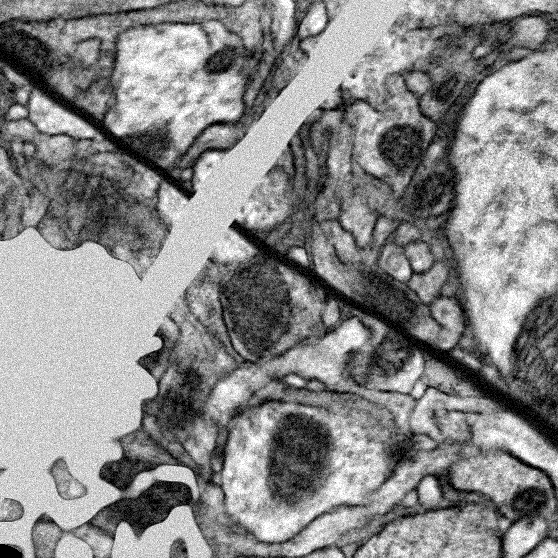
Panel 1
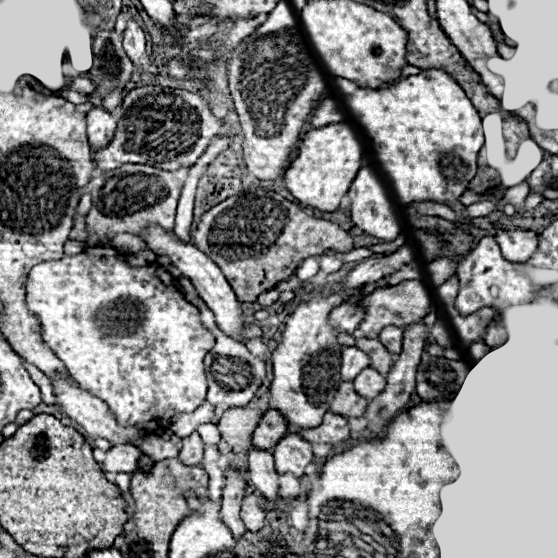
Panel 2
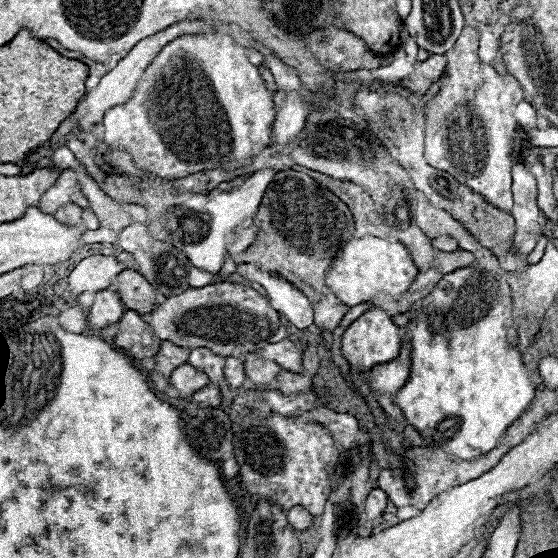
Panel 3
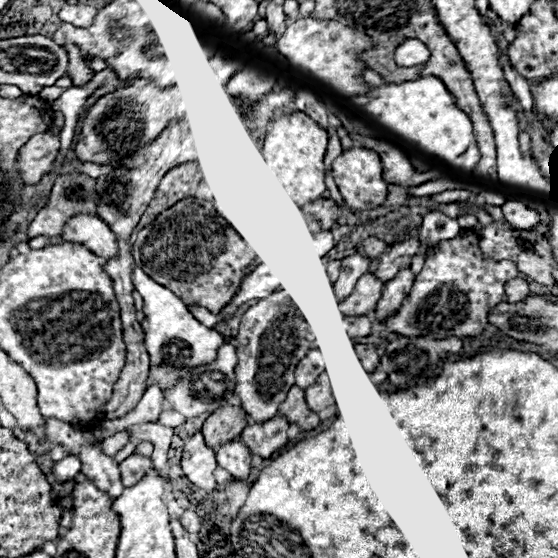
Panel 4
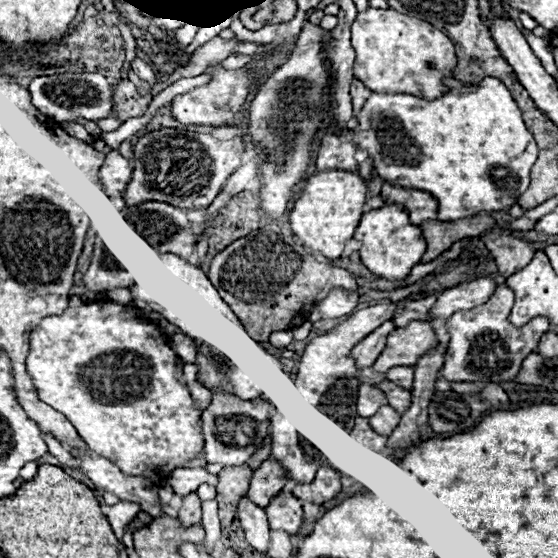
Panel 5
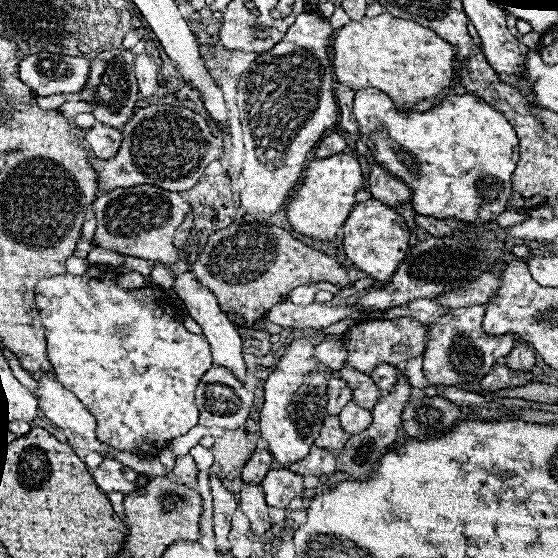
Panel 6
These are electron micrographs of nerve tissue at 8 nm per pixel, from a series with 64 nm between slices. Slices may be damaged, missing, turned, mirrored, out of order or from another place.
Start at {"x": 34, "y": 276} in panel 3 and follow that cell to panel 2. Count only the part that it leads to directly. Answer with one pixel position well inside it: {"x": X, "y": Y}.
{"x": 254, "y": 517}

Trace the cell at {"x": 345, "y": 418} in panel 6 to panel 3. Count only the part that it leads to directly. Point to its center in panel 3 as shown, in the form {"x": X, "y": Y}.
{"x": 187, "y": 380}

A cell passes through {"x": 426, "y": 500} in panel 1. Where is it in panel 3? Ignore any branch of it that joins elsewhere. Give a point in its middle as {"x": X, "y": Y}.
{"x": 63, "y": 157}

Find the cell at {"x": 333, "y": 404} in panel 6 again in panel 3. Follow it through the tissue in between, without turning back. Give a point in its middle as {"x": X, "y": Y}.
{"x": 212, "y": 365}

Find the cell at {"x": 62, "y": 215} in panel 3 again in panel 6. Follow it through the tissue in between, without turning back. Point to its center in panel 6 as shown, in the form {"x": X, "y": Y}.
{"x": 188, "y": 473}

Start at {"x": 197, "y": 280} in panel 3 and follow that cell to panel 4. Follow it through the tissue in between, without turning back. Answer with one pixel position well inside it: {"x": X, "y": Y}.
{"x": 207, "y": 389}

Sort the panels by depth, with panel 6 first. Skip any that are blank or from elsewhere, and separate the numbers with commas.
6, 2, 5, 1, 4, 3

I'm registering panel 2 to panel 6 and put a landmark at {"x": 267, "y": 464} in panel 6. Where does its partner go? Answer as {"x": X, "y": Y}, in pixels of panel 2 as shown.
{"x": 279, "y": 435}

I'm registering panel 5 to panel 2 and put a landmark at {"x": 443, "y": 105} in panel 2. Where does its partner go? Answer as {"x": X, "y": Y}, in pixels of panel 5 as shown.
{"x": 496, "y": 118}

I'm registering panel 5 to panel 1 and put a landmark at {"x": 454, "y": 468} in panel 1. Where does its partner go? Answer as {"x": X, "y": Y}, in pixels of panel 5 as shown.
{"x": 150, "y": 527}

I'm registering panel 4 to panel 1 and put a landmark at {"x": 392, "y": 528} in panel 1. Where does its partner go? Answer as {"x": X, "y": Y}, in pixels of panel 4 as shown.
{"x": 21, "y": 447}

